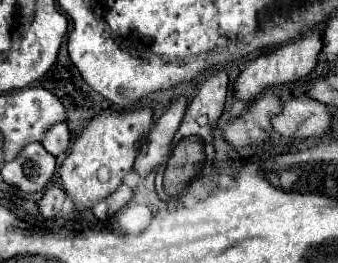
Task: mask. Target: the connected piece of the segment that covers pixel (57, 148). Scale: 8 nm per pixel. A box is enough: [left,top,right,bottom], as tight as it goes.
[42,123,70,157]

